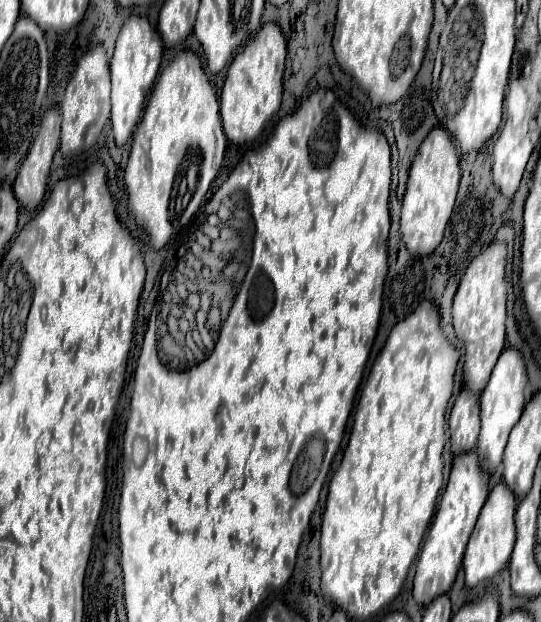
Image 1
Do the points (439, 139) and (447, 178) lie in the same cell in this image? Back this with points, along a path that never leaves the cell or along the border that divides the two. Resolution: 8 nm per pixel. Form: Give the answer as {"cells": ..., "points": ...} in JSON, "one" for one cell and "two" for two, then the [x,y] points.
{"cells":"one","points":[[446,173]]}

